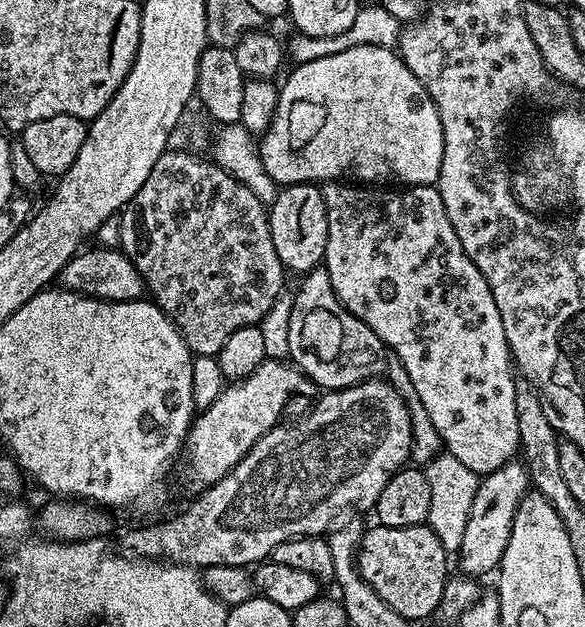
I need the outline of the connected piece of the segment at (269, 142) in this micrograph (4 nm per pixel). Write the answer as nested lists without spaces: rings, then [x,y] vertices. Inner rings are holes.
[[[359,45],[293,70],[280,85],[277,112],[257,146],[276,185],[321,184],[349,176],[363,184],[438,183],[444,160],[440,116],[428,90],[394,49]]]

